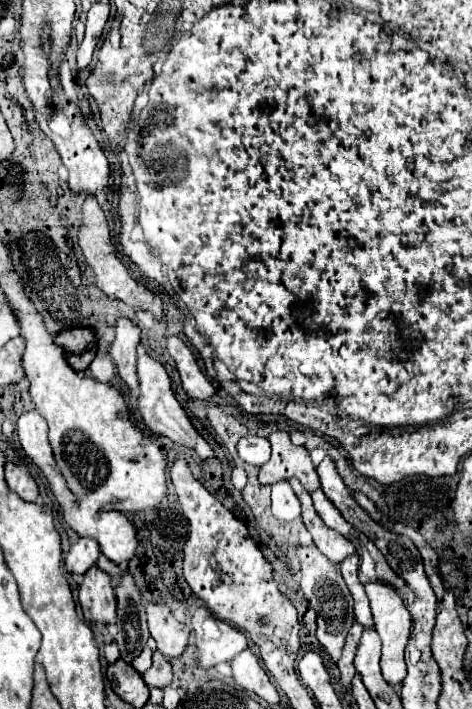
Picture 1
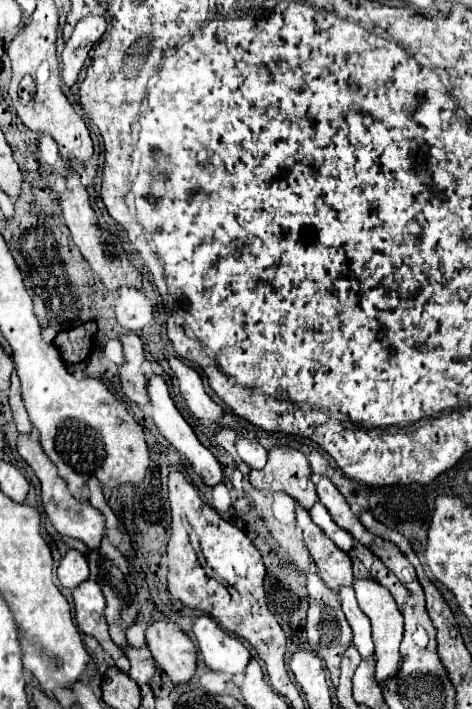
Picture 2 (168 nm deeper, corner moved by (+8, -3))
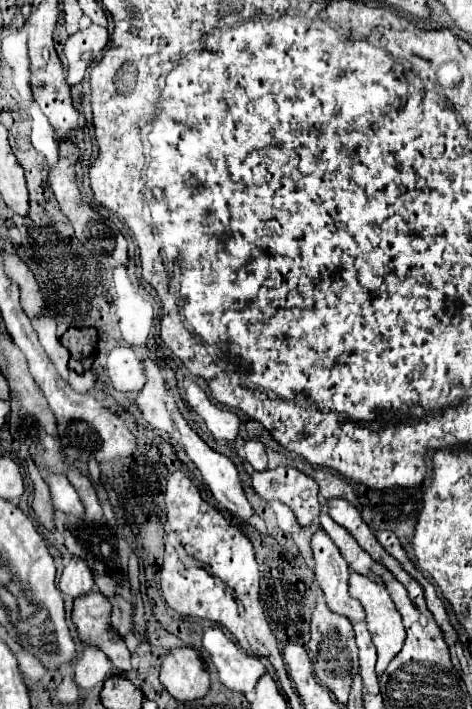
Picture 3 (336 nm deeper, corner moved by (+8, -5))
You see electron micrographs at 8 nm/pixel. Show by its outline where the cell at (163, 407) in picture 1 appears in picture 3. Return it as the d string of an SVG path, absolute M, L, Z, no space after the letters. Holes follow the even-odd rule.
M177 410L171 412L171 418L173 418L173 424L175 424L175 430L177 430L179 436L181 436L181 444L183 444L183 448L185 448L185 454L187 454L187 456L191 458L191 462L199 468L199 472L201 472L205 484L209 486L213 498L215 498L223 508L227 508L231 514L235 514L237 518L249 518L249 516L253 516L253 510L251 510L251 506L249 506L249 502L247 502L247 498L245 498L245 494L243 494L241 480L239 480L239 474L237 474L235 464L233 464L227 456L223 456L223 454L211 450L211 448L189 428L189 424L185 422L185 418L183 418Z

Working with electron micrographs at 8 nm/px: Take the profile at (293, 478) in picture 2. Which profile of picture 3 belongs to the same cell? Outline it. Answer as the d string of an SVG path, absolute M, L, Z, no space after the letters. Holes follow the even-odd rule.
M277 466L273 470L255 472L251 480L253 490L261 498L287 504L301 526L309 526L321 512L317 482L293 466Z

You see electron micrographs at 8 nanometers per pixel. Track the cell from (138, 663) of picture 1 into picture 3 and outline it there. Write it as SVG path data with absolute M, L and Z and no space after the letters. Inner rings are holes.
M89 592L75 598L73 604L73 624L83 642L97 646L107 654L119 672L131 670L131 654L125 642L111 628L111 604L101 592Z

